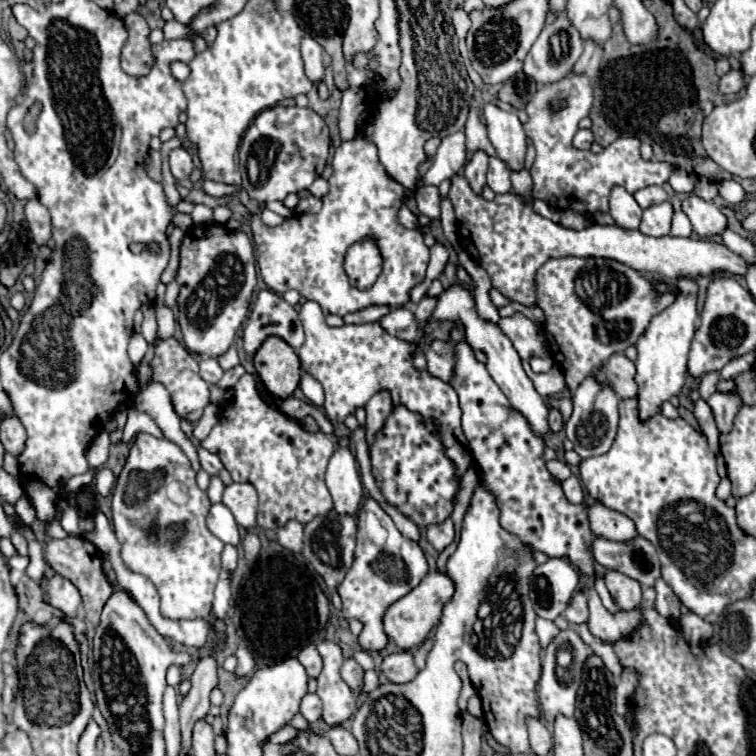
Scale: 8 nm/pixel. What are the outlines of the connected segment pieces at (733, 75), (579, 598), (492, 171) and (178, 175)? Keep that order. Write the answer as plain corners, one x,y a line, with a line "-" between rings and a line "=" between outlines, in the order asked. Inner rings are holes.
730,70
726,76
720,78
720,94
736,94
740,92
740,88
744,88
746,80
744,80
744,74
740,70
=
576,592
576,596
572,596
568,608
562,614
570,624
584,624
588,618
588,604
586,604
586,594
584,592
=
490,158
490,168
488,168
488,186
496,194
506,194
512,190
510,184
510,170
508,164
500,158
=
176,148
170,152
170,170
176,180
184,180
192,172
192,156
184,148

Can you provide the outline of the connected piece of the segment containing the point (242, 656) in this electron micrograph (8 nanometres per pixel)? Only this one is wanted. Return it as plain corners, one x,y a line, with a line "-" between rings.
244,644
238,648
236,658
238,658
238,666
236,666
236,672
234,672
236,678
244,678
244,676
248,676
248,674
252,674
256,670
254,658
252,658
252,654
248,652
248,648

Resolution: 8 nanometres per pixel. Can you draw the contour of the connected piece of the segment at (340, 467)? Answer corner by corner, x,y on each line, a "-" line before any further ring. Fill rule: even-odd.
340,436
338,448
326,468
326,486
334,500
334,510
340,514
356,514
362,500
362,482
356,458
350,452
350,438

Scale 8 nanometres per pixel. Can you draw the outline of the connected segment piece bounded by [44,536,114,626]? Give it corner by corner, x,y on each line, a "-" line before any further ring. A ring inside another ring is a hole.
66,536
62,540
48,540
44,546
44,558
46,562
54,568
56,574
66,576
68,580
72,580
72,584
80,590
82,594
82,602
84,602
84,612
86,612
86,620
92,622
94,626
100,624
100,608
104,608
104,604
108,602
108,596
112,596
114,588
110,584
110,580
104,574
102,568
102,556
98,554
98,550
80,536

